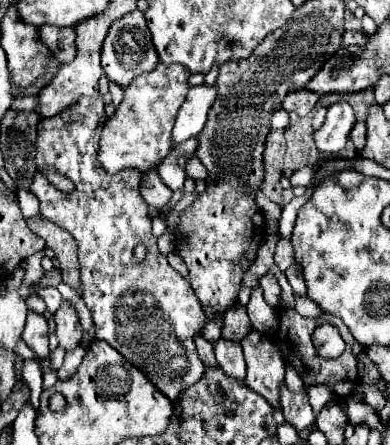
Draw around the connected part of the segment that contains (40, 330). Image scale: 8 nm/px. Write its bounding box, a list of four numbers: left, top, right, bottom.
[23,312,49,360]

